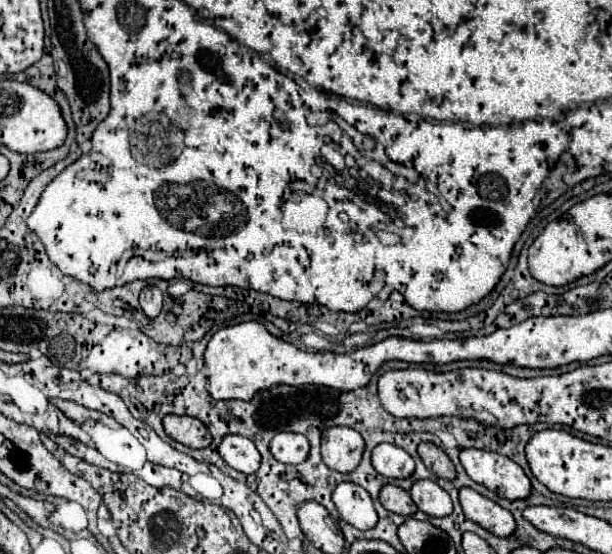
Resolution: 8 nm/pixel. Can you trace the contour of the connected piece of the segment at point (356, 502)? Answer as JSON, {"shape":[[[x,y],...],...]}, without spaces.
{"shape":[[[340,483],[332,495],[340,517],[352,527],[366,531],[378,523],[378,513],[368,491],[356,483]]]}

